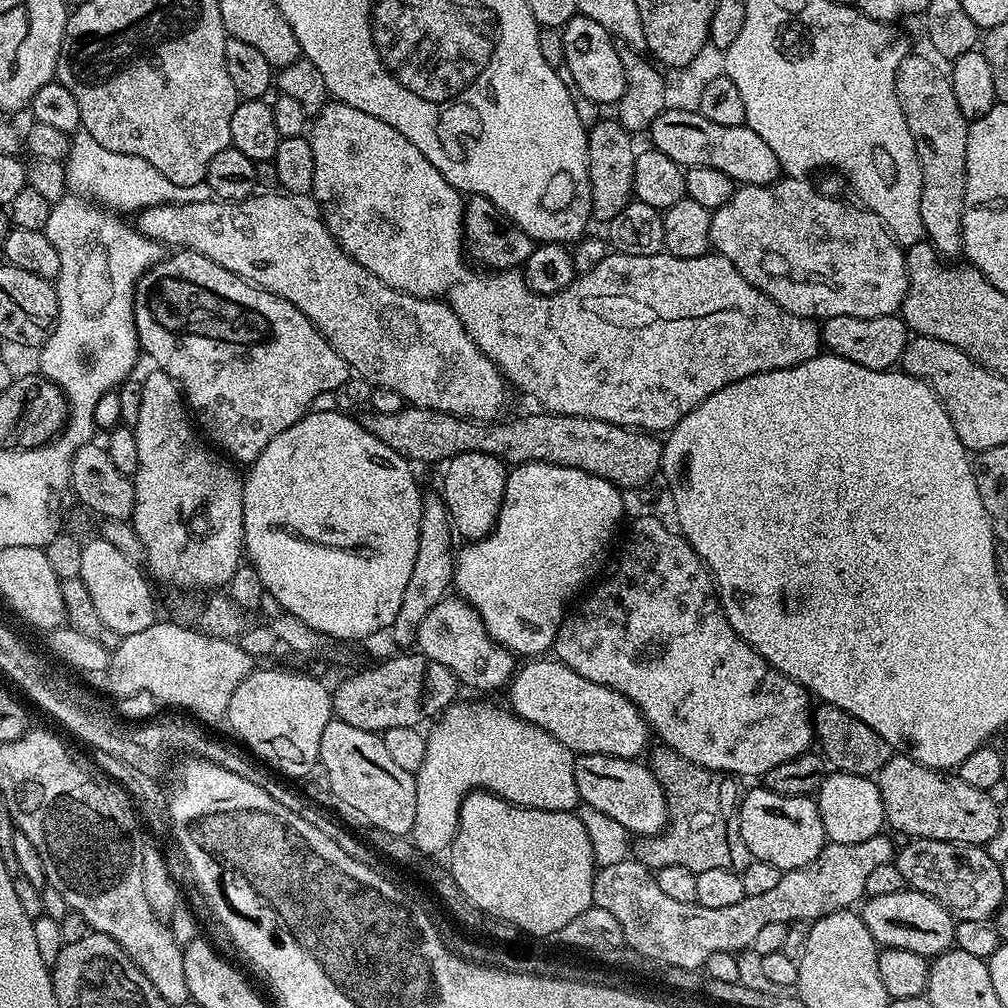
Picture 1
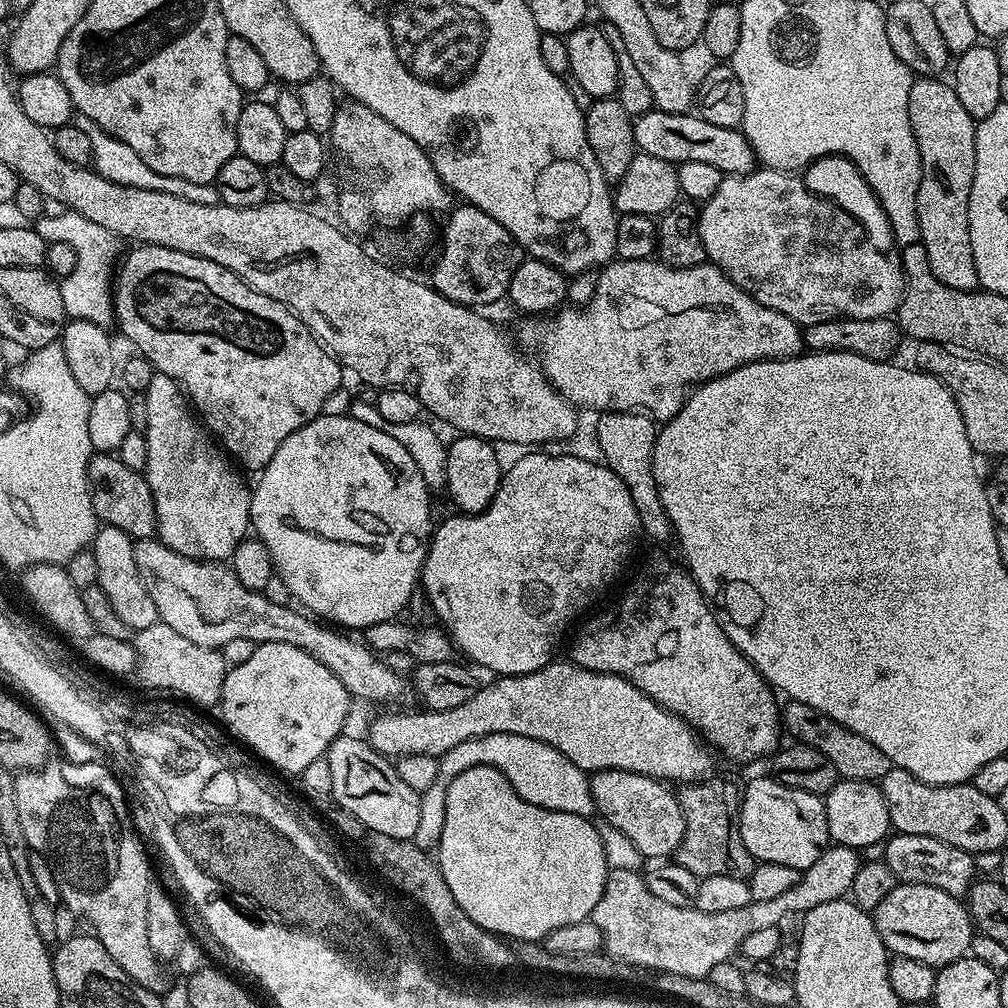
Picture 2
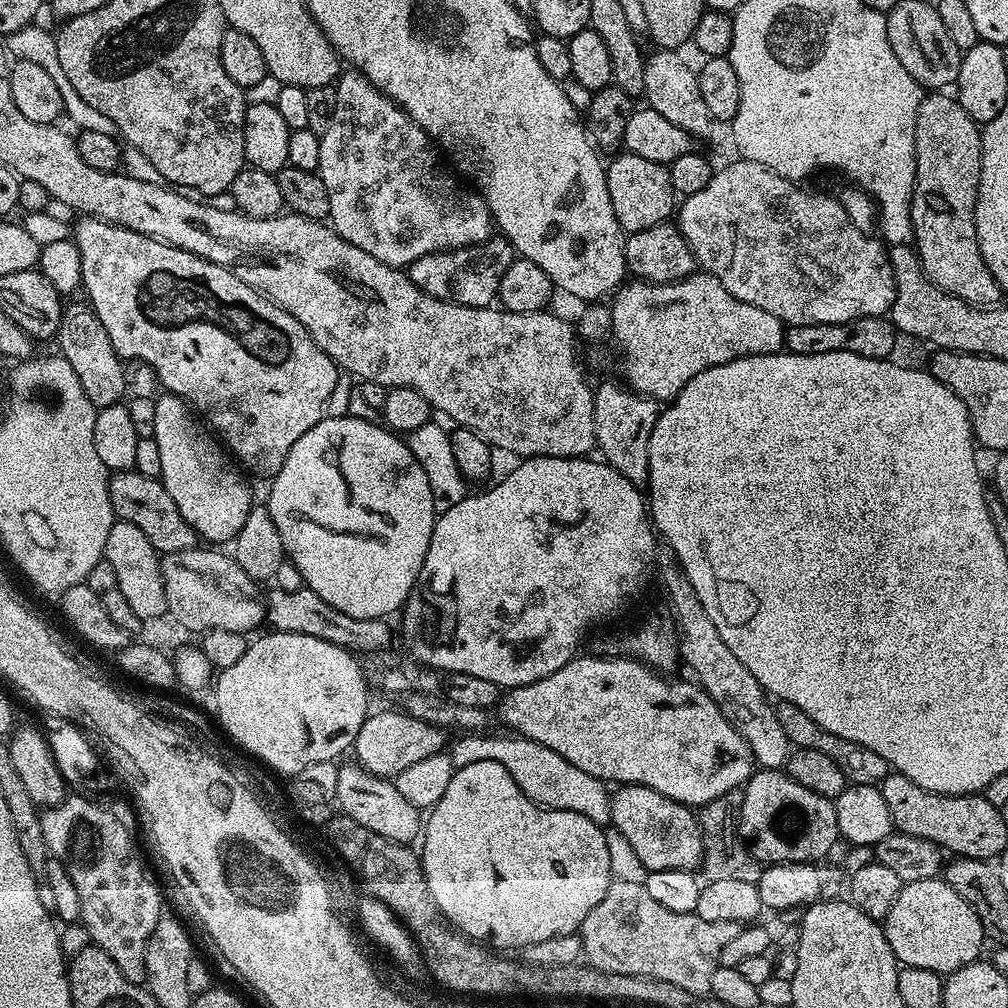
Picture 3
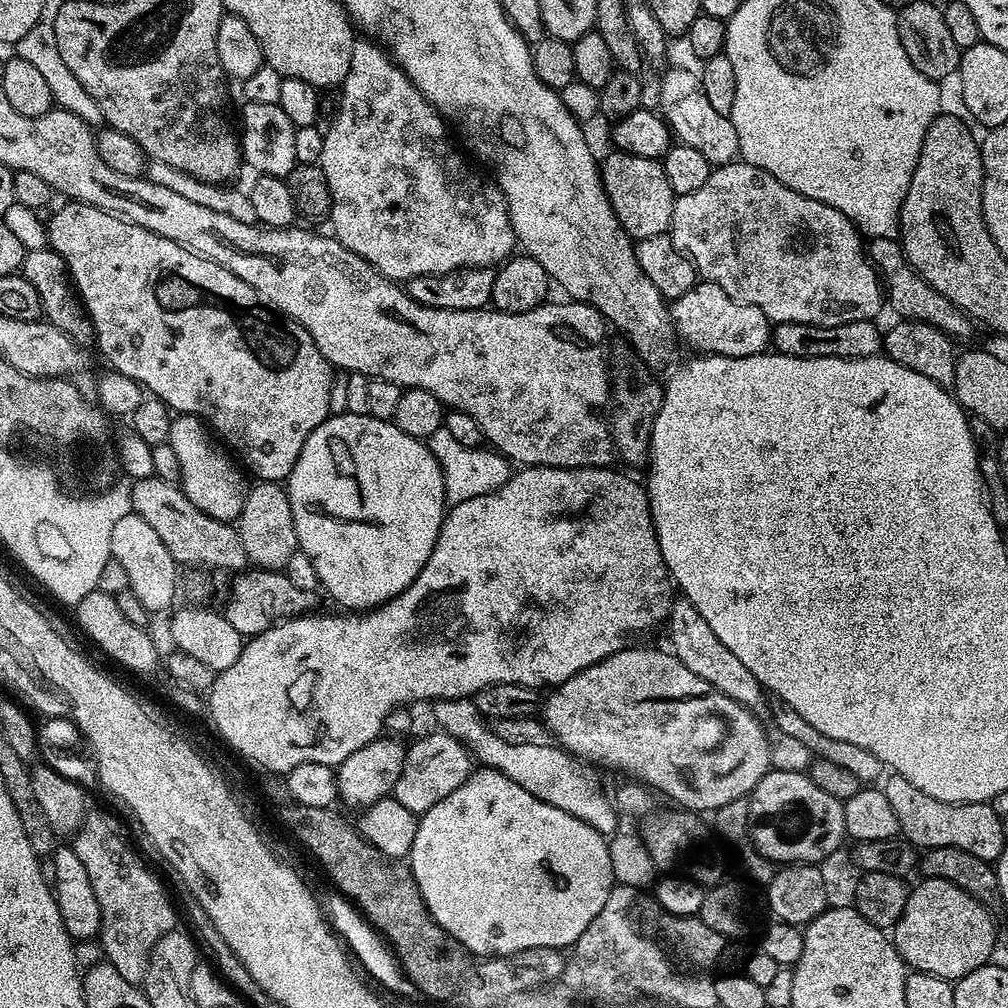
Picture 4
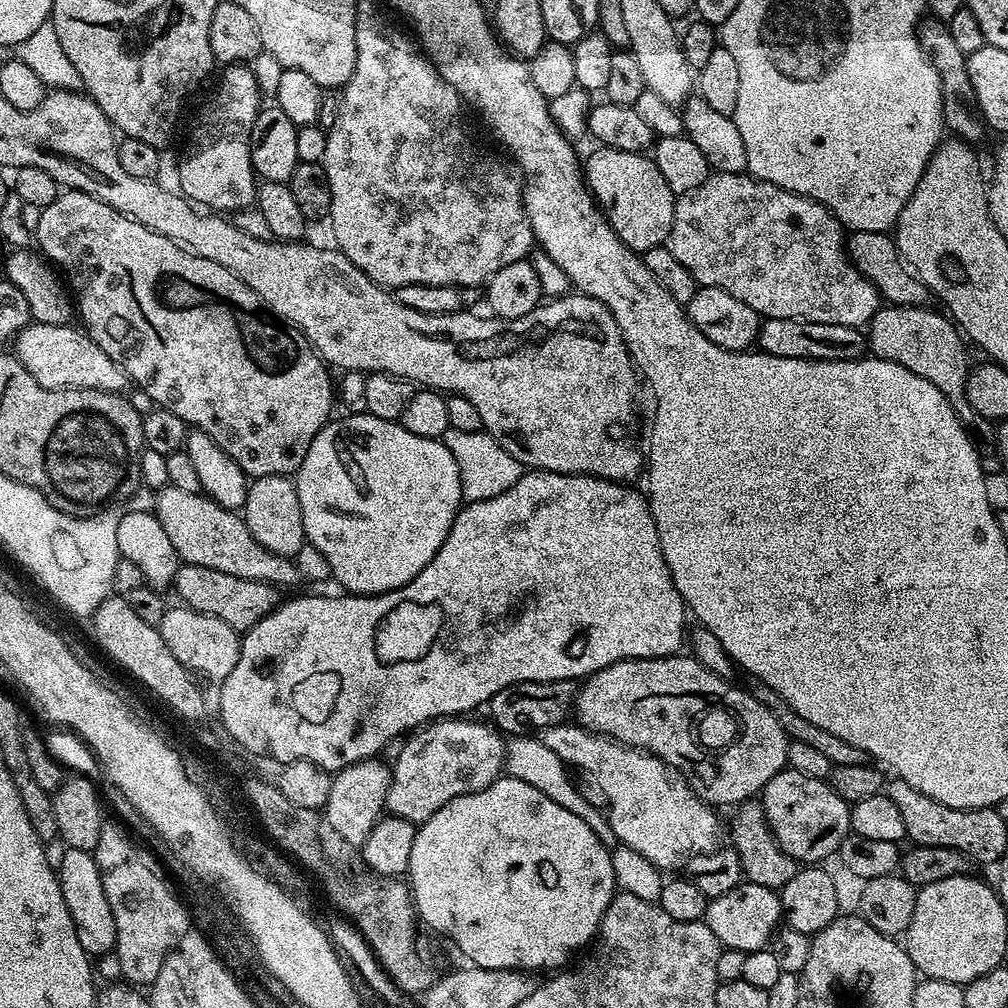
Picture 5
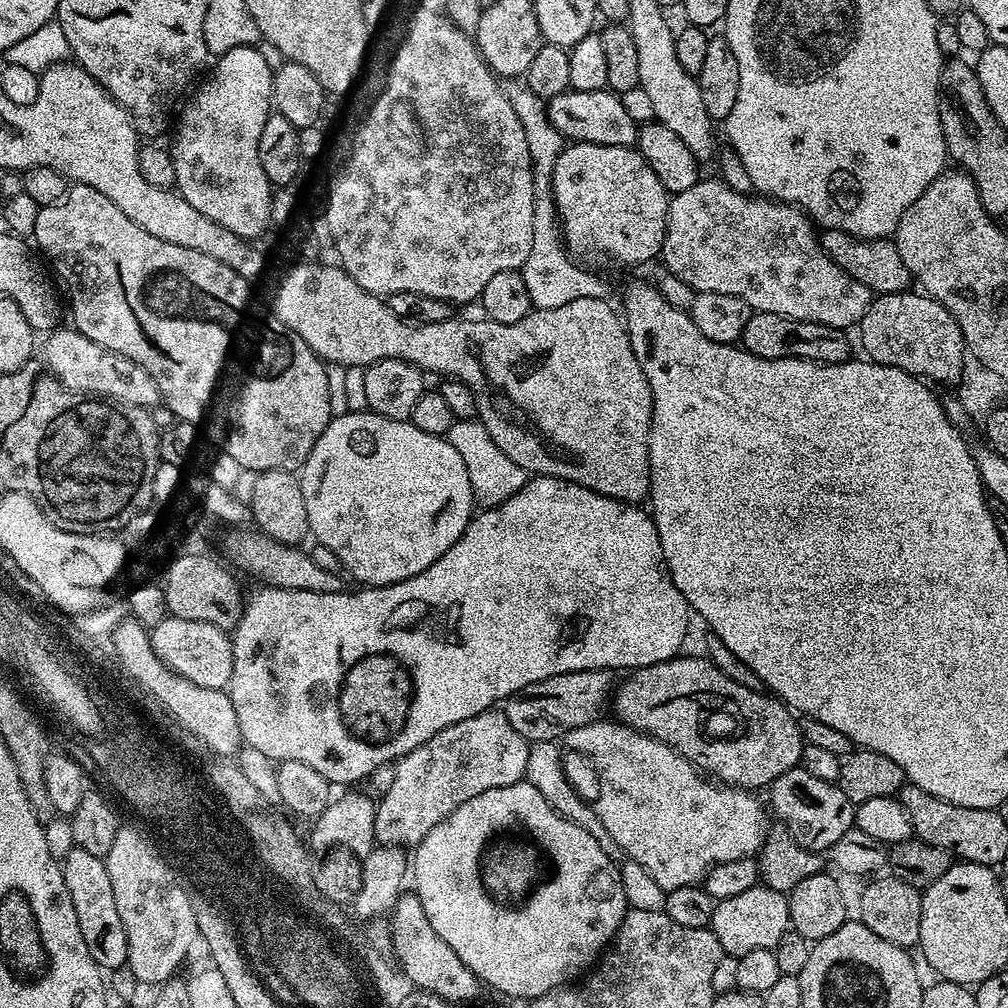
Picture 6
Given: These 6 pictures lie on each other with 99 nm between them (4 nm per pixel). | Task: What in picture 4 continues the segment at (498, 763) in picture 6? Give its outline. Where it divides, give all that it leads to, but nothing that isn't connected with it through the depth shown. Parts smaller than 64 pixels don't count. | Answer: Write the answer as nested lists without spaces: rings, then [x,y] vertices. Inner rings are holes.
[[[435,731],[407,745],[402,774],[396,779],[394,798],[402,802],[406,810],[417,814],[430,810],[430,806],[438,806],[446,794],[454,794],[454,790],[458,790],[474,771],[474,757],[468,747],[448,732]]]

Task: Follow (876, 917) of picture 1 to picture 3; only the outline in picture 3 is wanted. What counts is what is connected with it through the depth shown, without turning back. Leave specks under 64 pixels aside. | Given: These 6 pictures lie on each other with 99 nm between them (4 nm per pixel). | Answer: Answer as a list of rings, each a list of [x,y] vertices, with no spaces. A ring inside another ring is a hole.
[[[943,878],[923,880],[922,882],[910,882],[901,887],[894,906],[890,906],[890,914],[882,922],[886,942],[890,942],[890,950],[895,954],[897,961],[906,968],[921,968],[922,970],[934,970],[941,974],[956,972],[962,966],[973,964],[981,959],[980,952],[986,945],[984,927],[974,914],[974,910],[955,890],[950,890],[948,883]]]

